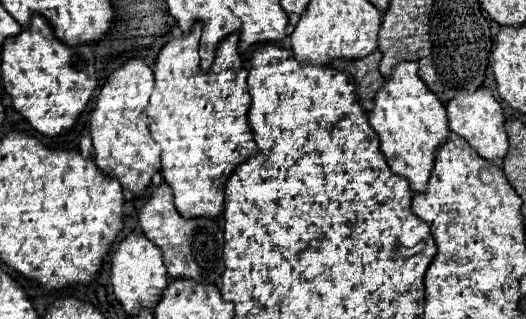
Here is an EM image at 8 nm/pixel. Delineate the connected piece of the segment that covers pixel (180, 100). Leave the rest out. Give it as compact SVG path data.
M195 24L189 36L183 38L173 38L163 46L163 50L157 56L155 62L155 88L151 94L151 102L147 106L147 114L151 118L149 128L151 136L157 142L159 148L159 158L161 158L161 176L165 184L171 186L173 198L175 198L175 208L183 218L195 218L195 216L205 216L209 220L217 220L223 214L223 190L225 182L229 180L231 172L245 162L247 158L241 152L255 152L257 144L251 134L251 126L247 120L247 112L251 106L249 92L247 92L247 70L243 68L243 60L237 52L237 34L227 36L219 48L217 48L217 58L211 66L209 74L203 74L199 70L199 36L201 36L201 26Z

